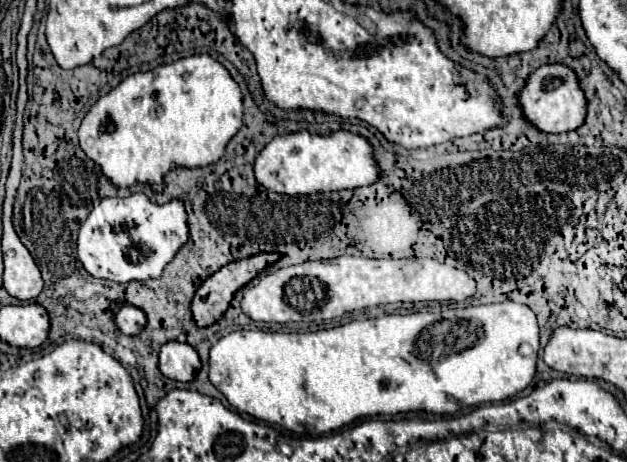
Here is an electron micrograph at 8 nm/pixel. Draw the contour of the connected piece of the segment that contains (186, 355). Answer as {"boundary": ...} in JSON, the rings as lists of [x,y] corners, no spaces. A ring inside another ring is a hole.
{"boundary":[[[169,341],[161,347],[159,369],[169,379],[193,381],[201,369],[201,359],[199,353],[189,343]]]}

